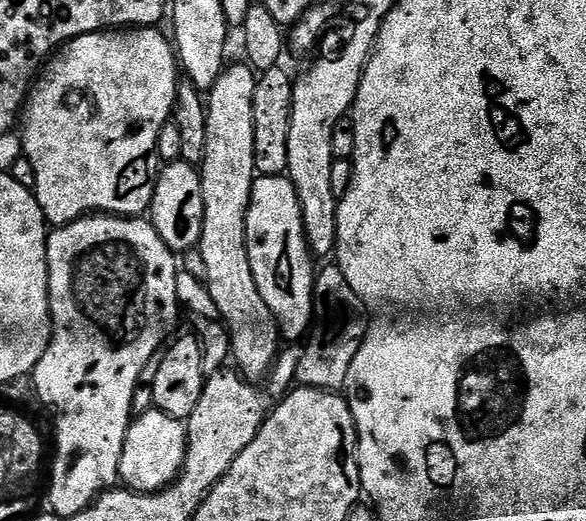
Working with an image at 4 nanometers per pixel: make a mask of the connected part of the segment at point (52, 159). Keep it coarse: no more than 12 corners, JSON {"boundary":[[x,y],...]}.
{"boundary":[[158,27],[39,72],[22,152],[51,226],[149,210],[178,98]]}

